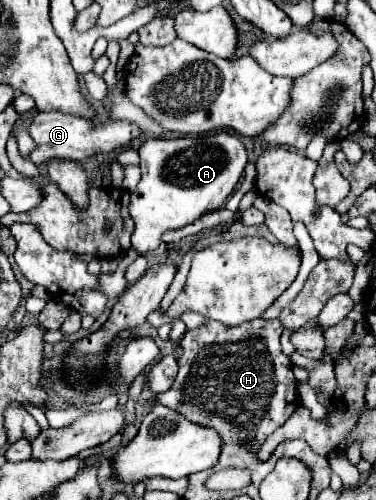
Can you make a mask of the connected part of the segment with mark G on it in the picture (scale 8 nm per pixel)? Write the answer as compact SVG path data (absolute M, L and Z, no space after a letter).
M38 113L34 117L34 123L30 125L30 137L36 143L36 149L30 153L30 161L36 165L46 163L52 157L58 159L72 159L72 161L86 161L100 153L112 153L116 149L128 147L134 139L142 135L142 129L138 123L130 121L96 121L96 119L84 119L70 113Z

